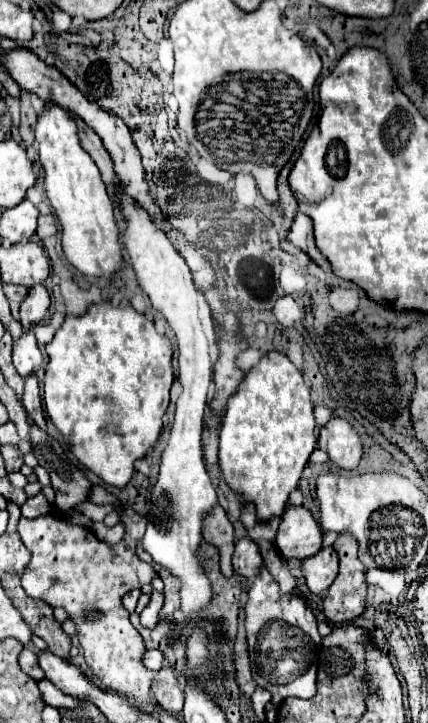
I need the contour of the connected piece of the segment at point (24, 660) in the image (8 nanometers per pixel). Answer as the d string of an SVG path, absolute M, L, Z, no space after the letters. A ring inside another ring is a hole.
M24 648L24 650L20 652L20 656L18 656L18 664L20 664L20 668L24 670L24 674L28 674L30 678L34 678L34 680L42 680L42 678L44 678L44 672L42 672L42 668L38 666L36 654L34 654L32 650Z

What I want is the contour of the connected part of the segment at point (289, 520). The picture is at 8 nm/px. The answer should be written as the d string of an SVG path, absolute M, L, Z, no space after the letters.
M304 506L286 508L278 528L276 546L286 560L304 560L322 548L322 530L310 510Z

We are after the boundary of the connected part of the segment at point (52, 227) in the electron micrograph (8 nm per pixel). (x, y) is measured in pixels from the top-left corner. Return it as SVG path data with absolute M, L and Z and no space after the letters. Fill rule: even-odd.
M42 202L38 204L38 210L40 210L40 218L38 218L38 230L36 230L36 234L38 234L40 240L44 240L44 238L56 234L56 216Z

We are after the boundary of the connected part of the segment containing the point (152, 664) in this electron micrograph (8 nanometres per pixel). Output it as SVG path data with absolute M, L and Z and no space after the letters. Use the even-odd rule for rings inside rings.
M146 650L142 662L144 662L144 666L146 666L148 670L154 670L154 672L160 670L162 666L166 666L166 660L164 660L164 656L162 656L160 650Z

